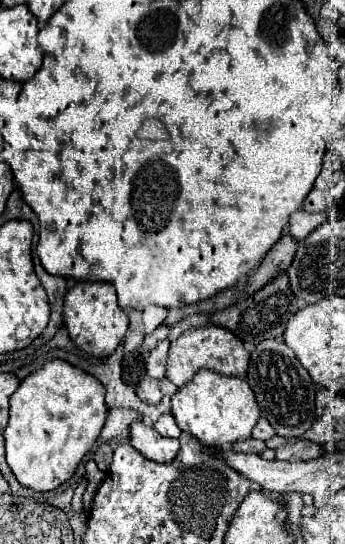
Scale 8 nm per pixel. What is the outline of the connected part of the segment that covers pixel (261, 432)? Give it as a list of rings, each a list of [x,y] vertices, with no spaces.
[[[260,418],[258,420],[258,424],[254,426],[254,432],[252,432],[252,438],[258,438],[258,440],[270,440],[272,436],[274,436],[276,432],[274,432],[274,428],[270,426],[270,422],[266,420],[266,418]]]

